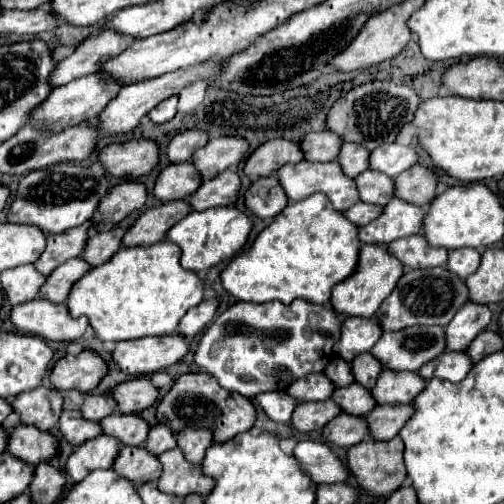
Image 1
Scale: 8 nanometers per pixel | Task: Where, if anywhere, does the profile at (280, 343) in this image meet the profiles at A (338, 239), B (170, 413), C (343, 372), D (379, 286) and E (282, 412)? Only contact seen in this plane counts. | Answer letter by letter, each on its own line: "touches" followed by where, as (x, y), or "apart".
A: touches (282, 301)
B: touches (225, 387)
C: touches (327, 363)
D: touches (335, 311)
E: touches (267, 391)

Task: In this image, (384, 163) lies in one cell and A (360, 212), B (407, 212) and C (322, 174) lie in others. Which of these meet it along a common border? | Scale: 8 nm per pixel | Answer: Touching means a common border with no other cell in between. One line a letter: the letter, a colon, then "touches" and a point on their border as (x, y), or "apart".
A: apart
B: apart
C: apart

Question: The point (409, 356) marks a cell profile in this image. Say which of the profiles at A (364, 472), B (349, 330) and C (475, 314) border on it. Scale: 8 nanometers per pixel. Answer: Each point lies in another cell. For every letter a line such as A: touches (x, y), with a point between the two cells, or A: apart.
A: apart
B: touches (376, 341)
C: touches (444, 338)

